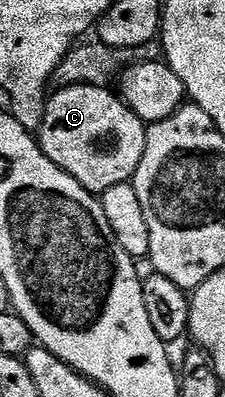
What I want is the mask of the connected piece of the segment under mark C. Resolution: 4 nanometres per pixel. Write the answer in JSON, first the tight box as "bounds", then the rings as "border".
{"bounds":[38,85,146,195],"border":[[[66,85],[55,91],[44,106],[42,127],[38,130],[40,150],[59,169],[97,195],[103,195],[110,187],[118,187],[118,183],[131,182],[146,151],[146,122],[138,119],[111,88]]]}

